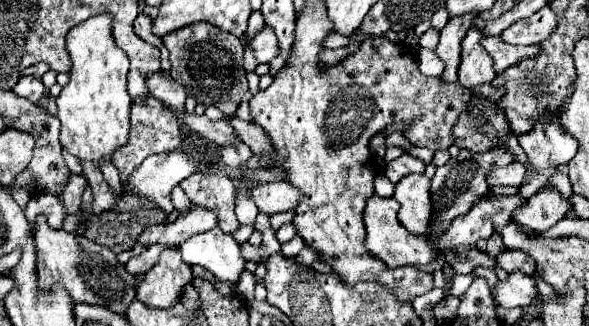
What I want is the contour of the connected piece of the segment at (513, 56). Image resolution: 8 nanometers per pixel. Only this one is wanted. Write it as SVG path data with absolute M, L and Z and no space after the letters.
M485 37L481 43L493 55L497 73L503 73L507 67L511 67L515 63L521 63L525 59L535 59L535 57L529 55L533 51L537 51L541 55L541 45L527 45L527 47L523 47L523 45L509 45L501 37Z

